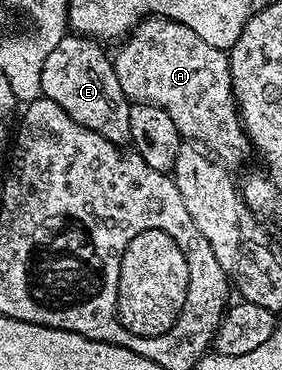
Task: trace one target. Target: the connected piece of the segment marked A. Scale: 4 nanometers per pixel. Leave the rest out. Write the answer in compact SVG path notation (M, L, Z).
M147 17L136 23L118 47L119 52L114 52L113 55L117 81L121 81L121 89L131 103L148 103L165 109L169 117L173 117L173 125L177 125L184 140L202 145L224 165L239 163L246 157L249 140L247 132L243 130L239 107L235 103L235 94L231 88L231 60L227 51L201 41L201 37L193 33L193 29L162 17Z

